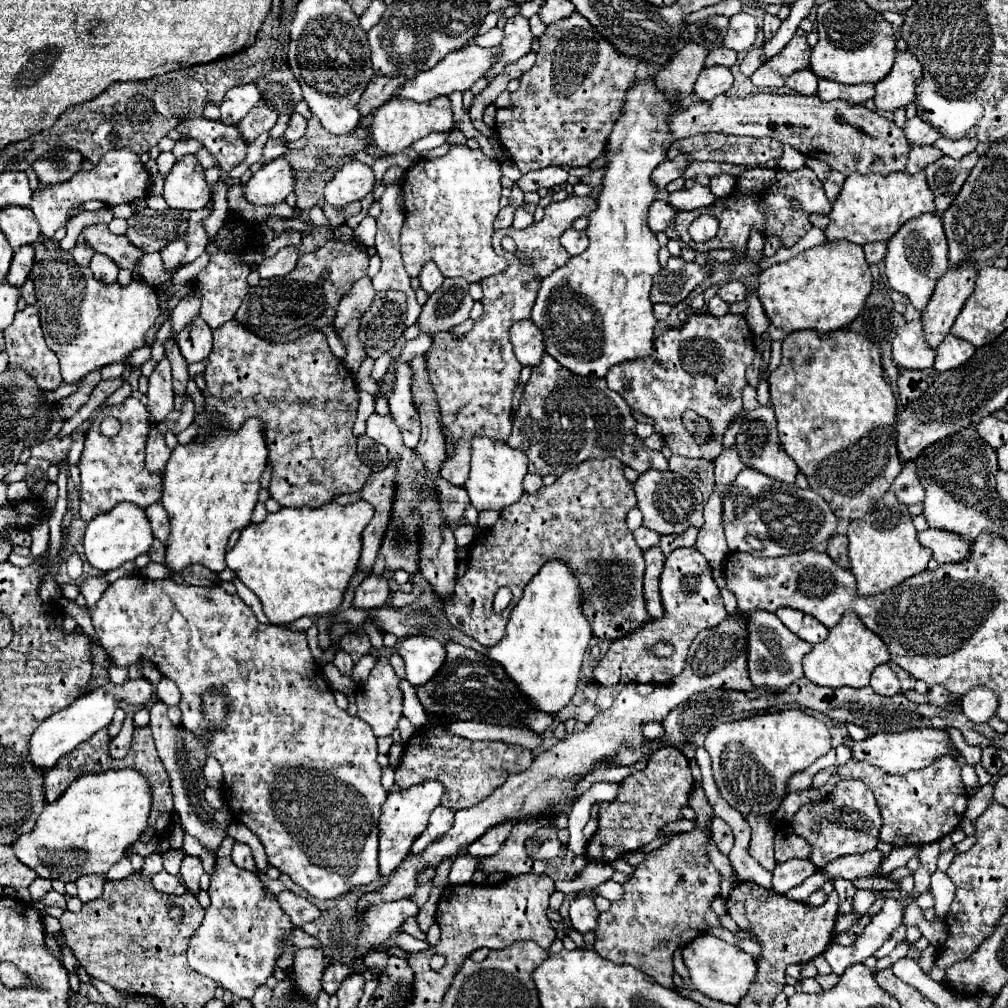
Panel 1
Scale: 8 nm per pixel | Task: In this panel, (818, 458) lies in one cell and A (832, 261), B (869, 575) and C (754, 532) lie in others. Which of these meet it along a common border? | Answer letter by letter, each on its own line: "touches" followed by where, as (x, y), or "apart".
A: touches (817, 330)
B: touches (870, 507)
C: touches (825, 501)

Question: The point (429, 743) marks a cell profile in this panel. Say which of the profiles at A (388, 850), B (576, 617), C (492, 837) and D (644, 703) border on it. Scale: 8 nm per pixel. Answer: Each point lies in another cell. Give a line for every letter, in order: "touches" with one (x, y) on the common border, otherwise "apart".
A: touches (430, 779)
B: apart
C: apart
D: touches (497, 787)

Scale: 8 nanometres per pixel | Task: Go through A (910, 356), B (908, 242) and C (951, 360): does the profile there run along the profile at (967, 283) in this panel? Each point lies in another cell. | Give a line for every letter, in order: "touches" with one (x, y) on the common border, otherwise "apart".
A: touches (923, 335)
B: touches (933, 290)
C: touches (941, 341)

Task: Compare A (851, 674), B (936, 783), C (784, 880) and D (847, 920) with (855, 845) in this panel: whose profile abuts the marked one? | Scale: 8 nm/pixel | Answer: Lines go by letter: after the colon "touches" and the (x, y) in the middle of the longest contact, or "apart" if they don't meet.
A: apart
B: touches (835, 787)
C: touches (812, 863)
D: apart

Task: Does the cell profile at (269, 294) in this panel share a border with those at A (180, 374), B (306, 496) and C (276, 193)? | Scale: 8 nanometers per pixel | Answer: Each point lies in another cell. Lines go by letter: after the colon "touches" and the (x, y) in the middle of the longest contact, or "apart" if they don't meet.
A: apart
B: touches (272, 341)
C: apart

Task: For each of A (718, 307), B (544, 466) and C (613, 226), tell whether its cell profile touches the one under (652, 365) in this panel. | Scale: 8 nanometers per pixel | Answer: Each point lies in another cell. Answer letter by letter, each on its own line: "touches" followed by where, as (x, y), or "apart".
A: touches (715, 316)
B: touches (617, 393)
C: touches (632, 359)

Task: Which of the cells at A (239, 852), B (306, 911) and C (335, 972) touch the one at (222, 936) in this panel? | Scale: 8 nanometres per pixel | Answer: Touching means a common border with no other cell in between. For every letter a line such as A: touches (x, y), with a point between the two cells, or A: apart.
A: touches (238, 865)
B: touches (284, 912)
C: apart

